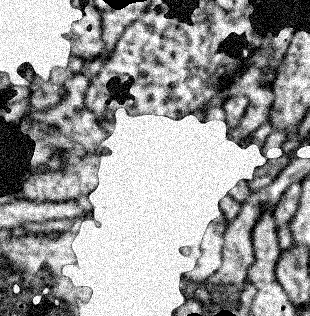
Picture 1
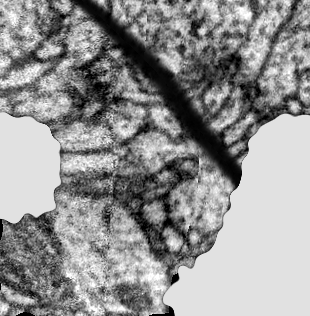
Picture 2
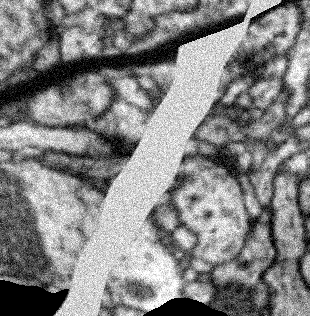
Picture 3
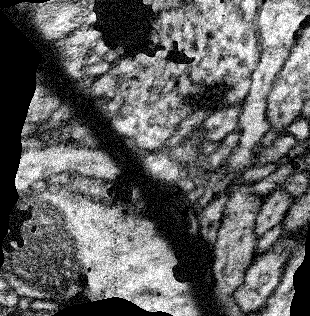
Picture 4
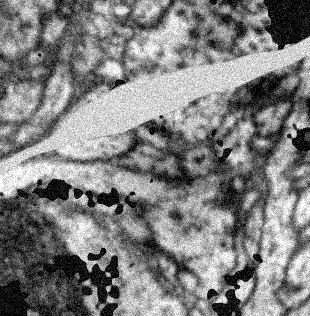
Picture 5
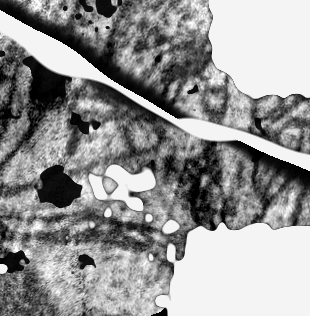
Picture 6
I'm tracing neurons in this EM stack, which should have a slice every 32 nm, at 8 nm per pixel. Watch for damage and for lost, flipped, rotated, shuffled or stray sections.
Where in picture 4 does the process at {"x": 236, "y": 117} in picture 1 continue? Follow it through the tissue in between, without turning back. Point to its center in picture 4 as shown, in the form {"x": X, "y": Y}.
{"x": 223, "y": 122}

